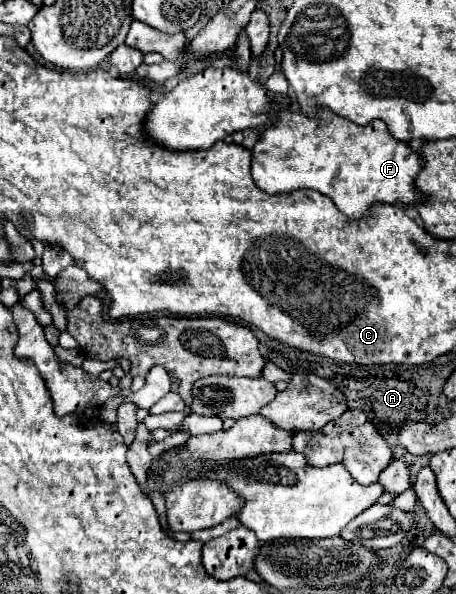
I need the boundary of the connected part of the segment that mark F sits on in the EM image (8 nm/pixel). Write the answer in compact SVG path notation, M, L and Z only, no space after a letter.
M282 106L274 124L270 124L258 142L252 148L252 178L254 184L268 194L288 194L294 190L316 190L336 204L340 212L344 212L350 220L360 220L366 216L368 206L372 202L394 204L396 200L404 204L422 202L422 194L414 190L414 178L422 168L416 152L408 148L406 142L398 142L388 134L388 128L380 120L372 120L366 126L358 126L342 116L332 114L330 110L320 108L320 118L310 118L302 110L292 110L290 106Z

